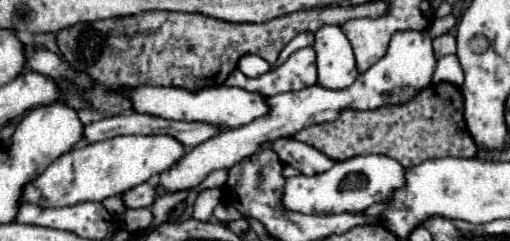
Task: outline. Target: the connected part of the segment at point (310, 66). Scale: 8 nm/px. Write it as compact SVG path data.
M305 47L295 51L283 65L277 69L271 69L255 79L243 75L239 69L235 69L225 85L241 87L241 89L259 89L265 95L277 95L287 91L299 91L305 87L311 87L317 83L317 67L315 67L315 51L313 47Z

